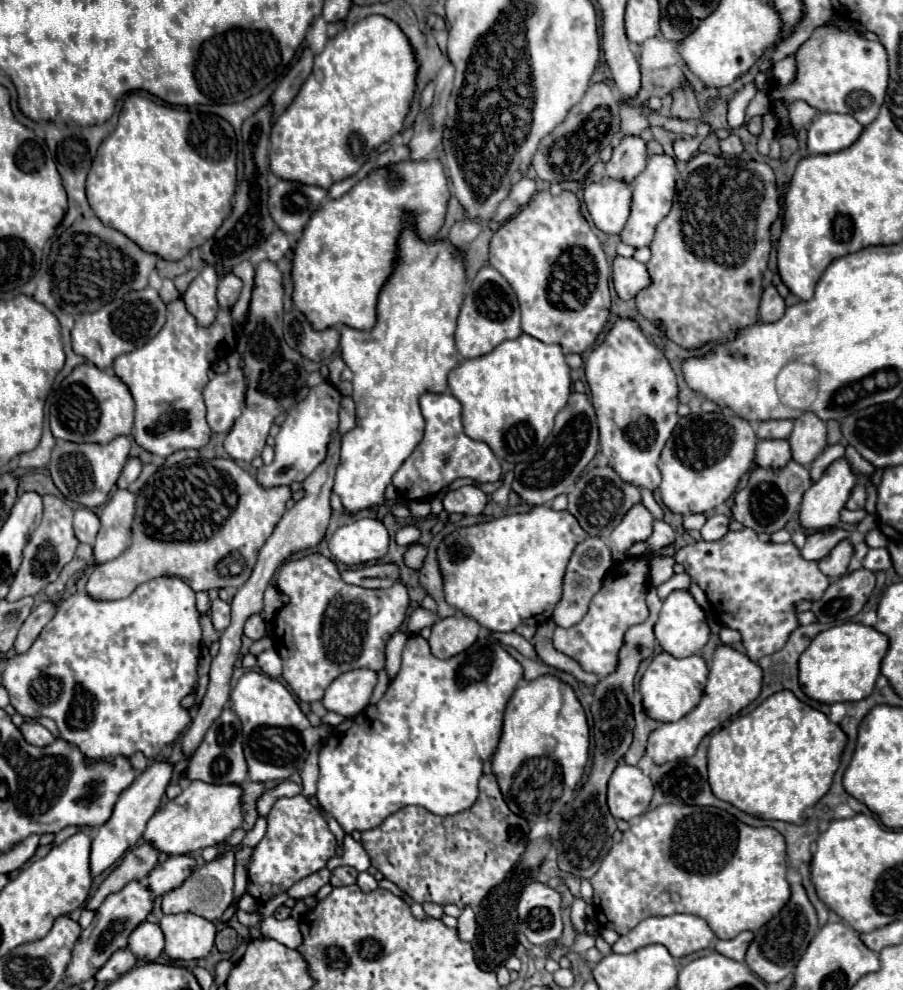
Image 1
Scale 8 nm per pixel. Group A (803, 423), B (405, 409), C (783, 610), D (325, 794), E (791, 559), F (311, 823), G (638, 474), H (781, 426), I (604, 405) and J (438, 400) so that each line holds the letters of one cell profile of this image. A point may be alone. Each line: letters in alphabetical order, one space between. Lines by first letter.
A
B
C E
D
F
G I
H
J

